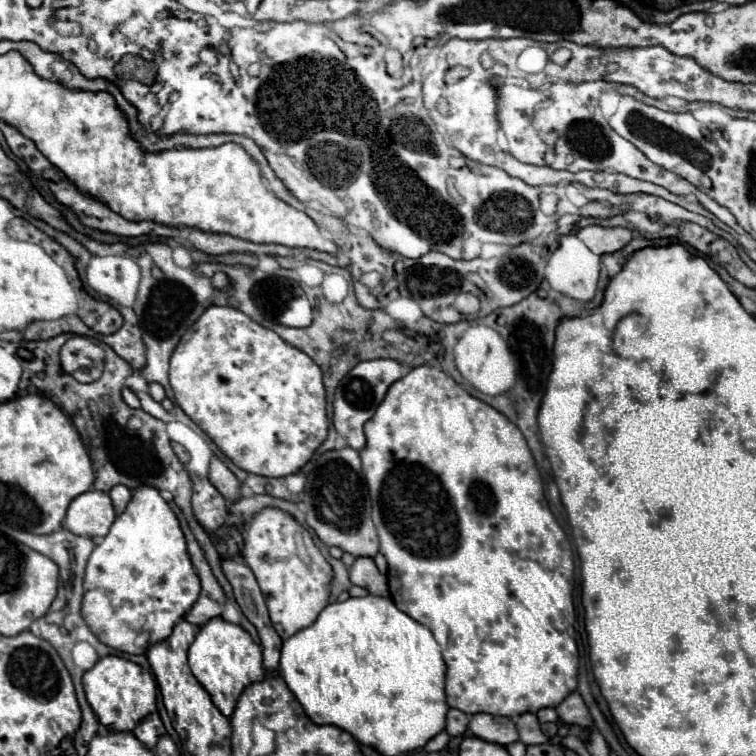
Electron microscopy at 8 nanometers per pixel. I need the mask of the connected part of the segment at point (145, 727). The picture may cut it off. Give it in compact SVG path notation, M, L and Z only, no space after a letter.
M157 712L149 714L149 716L133 730L133 734L135 734L135 738L137 738L145 748L153 750L155 744L157 744L157 740L165 734L165 728L163 728L163 722L161 722L159 714L157 714Z

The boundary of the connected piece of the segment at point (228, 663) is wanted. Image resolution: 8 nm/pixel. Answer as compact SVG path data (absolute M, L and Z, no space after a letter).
M213 618L199 628L199 634L195 636L189 648L189 668L197 682L207 690L219 712L227 718L231 718L233 706L241 696L241 690L245 690L249 682L265 678L261 648L251 640L251 636L241 626L229 624L223 618Z

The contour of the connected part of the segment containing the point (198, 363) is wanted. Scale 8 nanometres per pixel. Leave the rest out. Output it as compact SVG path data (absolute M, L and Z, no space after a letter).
M209 306L201 318L183 334L171 356L169 382L181 410L217 444L217 448L241 470L283 478L299 472L315 448L327 436L325 388L321 368L301 350L289 346L273 330L259 326L241 310L231 306Z

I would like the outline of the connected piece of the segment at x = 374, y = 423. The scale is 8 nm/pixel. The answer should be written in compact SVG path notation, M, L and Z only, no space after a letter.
M419 366L413 368L405 378L389 386L385 400L379 404L375 416L365 424L367 444L361 450L363 474L373 502L373 524L377 528L381 548L379 552L389 564L389 592L399 610L403 610L413 620L427 626L443 654L447 664L447 704L467 714L497 714L507 718L517 718L523 712L537 712L541 708L555 708L563 698L577 690L578 649L575 641L575 609L573 605L573 552L571 544L551 514L539 470L531 456L531 450L515 424L511 424L501 412L489 404L473 398L461 390L445 372Z

